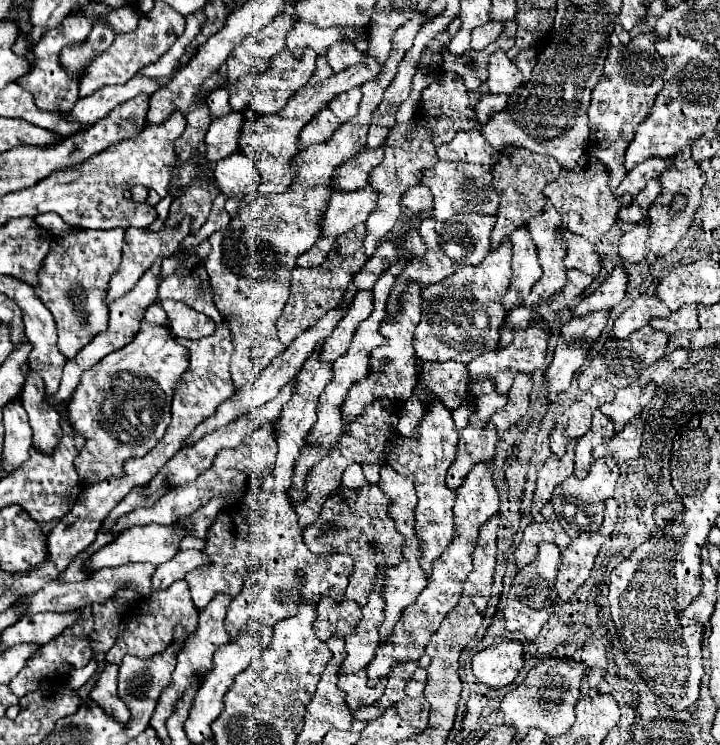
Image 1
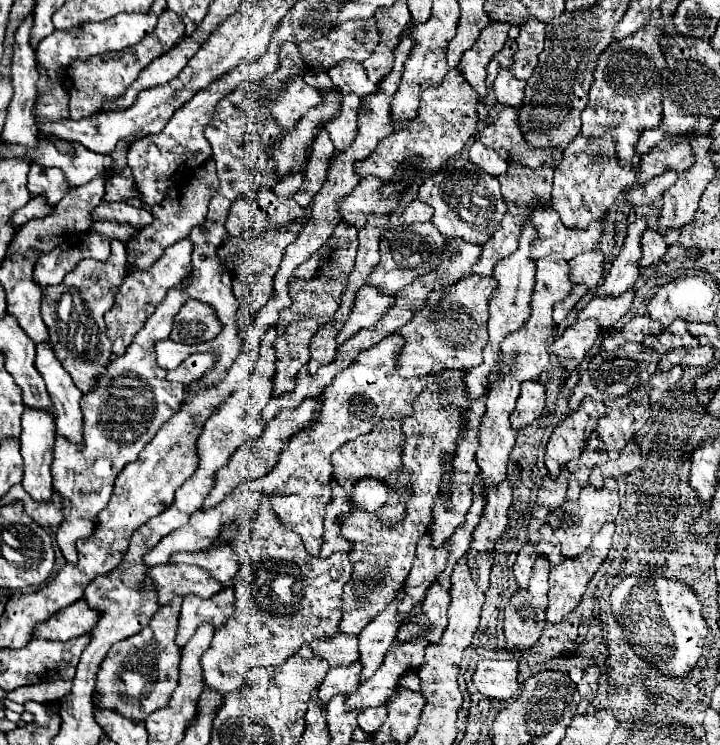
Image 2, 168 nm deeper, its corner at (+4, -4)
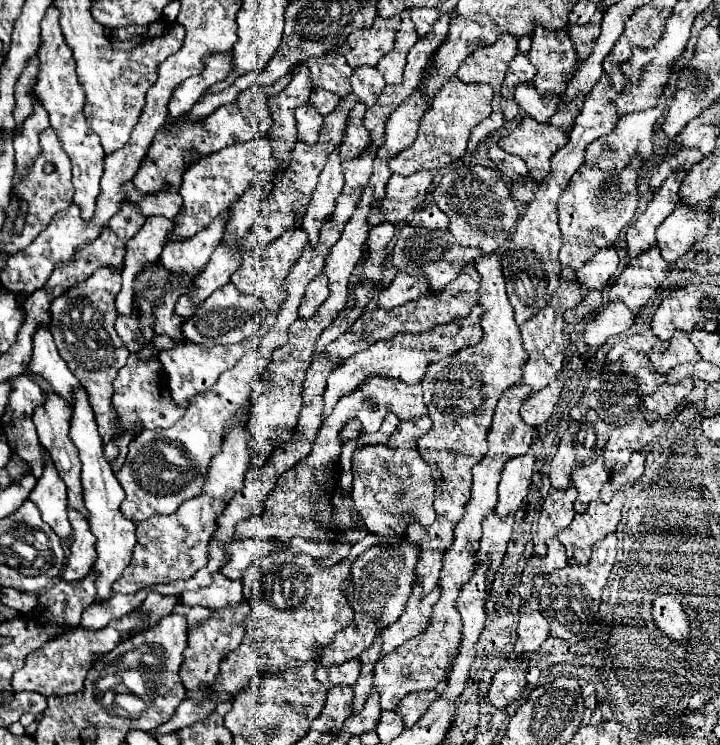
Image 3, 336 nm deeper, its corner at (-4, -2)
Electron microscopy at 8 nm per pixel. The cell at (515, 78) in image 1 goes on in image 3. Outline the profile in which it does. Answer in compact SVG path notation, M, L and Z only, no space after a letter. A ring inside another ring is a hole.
M518 85L514 89L514 97L516 103L522 107L522 111L536 119L538 123L548 123L550 117L554 115L554 111L558 111L558 107L564 105L564 101L554 101L552 97L542 97L532 85Z

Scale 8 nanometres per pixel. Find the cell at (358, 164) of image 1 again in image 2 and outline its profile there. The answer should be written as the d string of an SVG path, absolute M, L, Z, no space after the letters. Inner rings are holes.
M450 69L442 79L442 85L430 87L426 89L426 93L422 93L418 117L410 121L406 129L382 139L368 159L354 163L354 171L360 177L374 175L382 179L392 179L398 165L402 161L410 161L416 155L420 155L420 161L416 161L420 169L426 171L438 169L444 161L458 155L468 143L468 139L476 133L478 123L476 105L478 105L478 93L470 87L470 83L462 77L462 73L458 73L458 69Z

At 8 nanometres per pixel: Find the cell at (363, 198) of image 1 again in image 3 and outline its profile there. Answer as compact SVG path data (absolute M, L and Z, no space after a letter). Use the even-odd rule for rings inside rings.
M418 171L410 177L394 173L388 181L385 196L372 206L368 224L376 226L385 221L392 224L404 221L410 213L422 207L432 179L432 171Z

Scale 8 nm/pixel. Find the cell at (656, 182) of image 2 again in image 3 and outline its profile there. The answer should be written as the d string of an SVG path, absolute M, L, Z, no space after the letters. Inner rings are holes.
M682 149L682 151L674 151L674 155L668 155L668 161L672 167L692 167L694 163L698 163L704 155L698 149Z

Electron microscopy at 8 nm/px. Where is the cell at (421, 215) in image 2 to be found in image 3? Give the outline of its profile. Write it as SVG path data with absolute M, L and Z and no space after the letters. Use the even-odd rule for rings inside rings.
M428 205L426 209L418 211L412 219L414 227L426 227L426 229L440 229L446 231L448 229L448 215L442 213L436 205Z

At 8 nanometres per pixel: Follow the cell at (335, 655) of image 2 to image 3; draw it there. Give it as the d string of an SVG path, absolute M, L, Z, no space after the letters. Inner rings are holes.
M352 659L342 665L334 665L330 669L324 669L326 673L322 675L322 685L326 689L332 689L336 685L354 685L358 675L360 675L360 661ZM326 679L326 681L324 681Z

